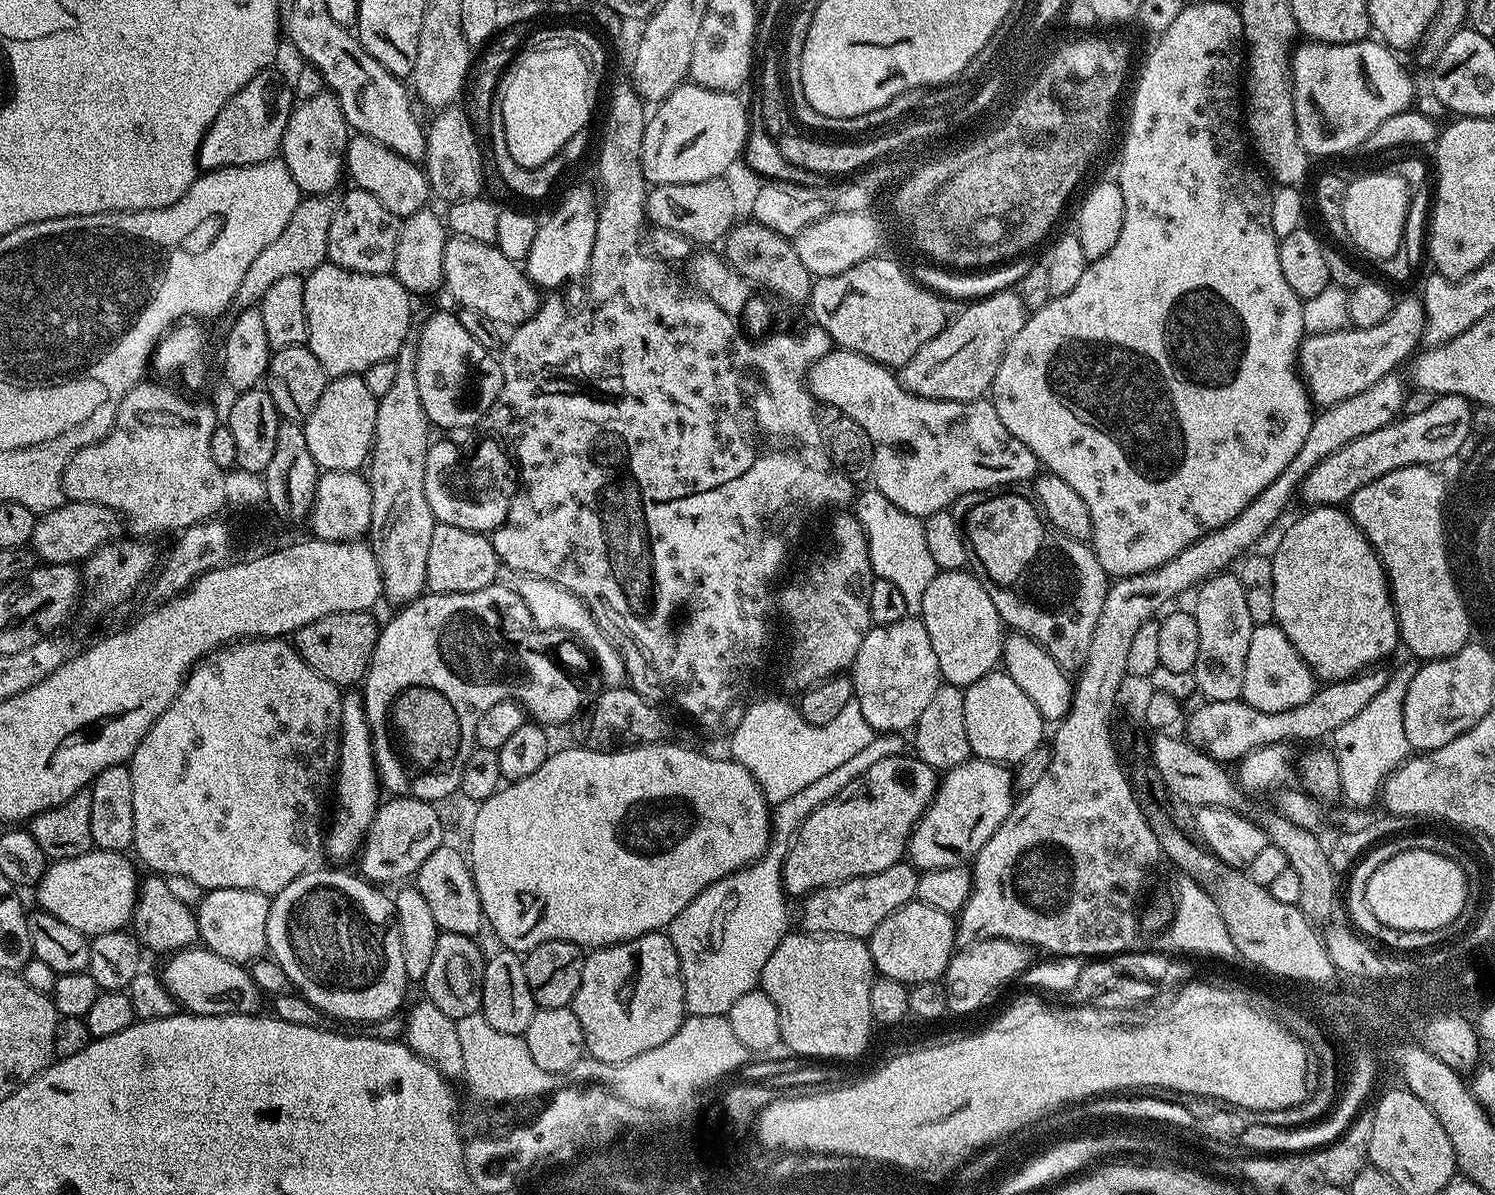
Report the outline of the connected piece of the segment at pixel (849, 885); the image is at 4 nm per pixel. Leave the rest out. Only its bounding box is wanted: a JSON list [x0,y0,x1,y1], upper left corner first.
[800,862,920,937]

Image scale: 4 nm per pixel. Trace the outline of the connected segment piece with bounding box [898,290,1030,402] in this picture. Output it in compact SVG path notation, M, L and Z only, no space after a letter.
M1016 290L982 296L978 300L965 303L961 308L964 309L953 320L951 317L945 323L944 329L934 338L930 338L930 342L926 342L926 346L922 346L922 350L918 350L918 354L914 354L914 358L910 358L910 362L906 362L903 368L899 369L900 385L907 392L913 392L915 396L922 398L950 402L978 400L989 395L994 374L998 374L998 366L1010 342L1014 342L1014 334L1018 334L1018 330L1022 330L1022 326L1027 322L1030 309L1024 305L1023 298Z

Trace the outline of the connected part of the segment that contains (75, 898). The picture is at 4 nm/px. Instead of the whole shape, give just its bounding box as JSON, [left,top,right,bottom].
[34,850,142,938]

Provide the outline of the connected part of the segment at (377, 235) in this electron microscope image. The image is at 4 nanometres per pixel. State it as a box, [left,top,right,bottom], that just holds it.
[328,186,400,276]

